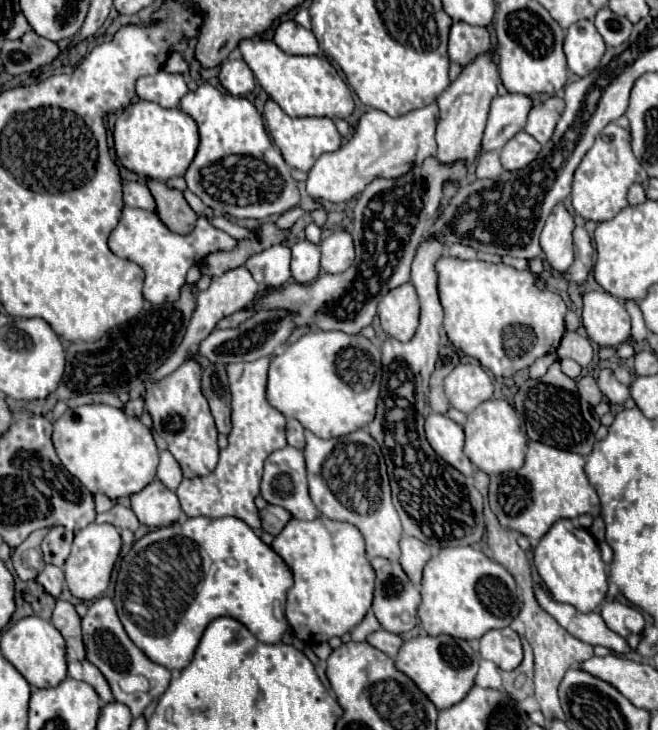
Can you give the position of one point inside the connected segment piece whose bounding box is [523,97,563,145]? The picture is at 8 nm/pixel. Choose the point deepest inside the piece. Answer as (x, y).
(542, 119)

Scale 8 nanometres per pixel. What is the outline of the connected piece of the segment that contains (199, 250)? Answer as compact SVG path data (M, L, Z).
M133 207L123 209L121 221L111 231L111 237L109 237L109 249L115 255L127 257L129 261L137 263L145 271L143 297L155 305L179 299L189 267L203 263L203 259L209 253L231 251L235 247L237 247L237 239L213 227L205 215L197 217L195 227L187 235L179 235L179 233L173 233L167 225L163 225L163 221L157 217L155 211L143 211Z

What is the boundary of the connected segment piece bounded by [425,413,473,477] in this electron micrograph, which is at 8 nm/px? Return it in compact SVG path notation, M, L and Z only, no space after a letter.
M431 413L425 421L425 433L427 441L435 449L439 457L443 457L447 463L451 463L457 471L471 477L473 475L473 463L463 453L463 427L451 421L445 415Z

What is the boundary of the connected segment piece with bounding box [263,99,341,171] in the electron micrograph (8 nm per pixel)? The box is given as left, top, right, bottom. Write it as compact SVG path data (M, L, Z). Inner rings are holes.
M269 99L265 103L265 121L267 121L267 129L273 137L273 143L279 147L279 151L283 153L285 161L291 167L297 167L301 171L309 171L315 161L319 159L319 155L323 153L331 153L337 151L341 147L341 135L333 123L333 119L329 117L289 117L273 99Z

